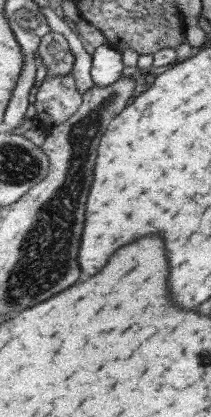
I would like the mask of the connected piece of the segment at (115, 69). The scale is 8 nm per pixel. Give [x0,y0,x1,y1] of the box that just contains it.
[91,44,125,88]

